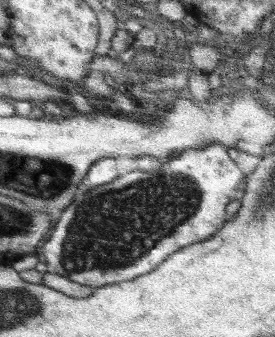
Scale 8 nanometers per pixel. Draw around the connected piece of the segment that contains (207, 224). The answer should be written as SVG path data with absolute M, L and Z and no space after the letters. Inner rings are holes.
M213 143L199 151L182 151L163 160L160 167L153 171L131 171L111 183L89 187L86 192L77 193L71 205L61 213L53 233L42 245L43 261L49 271L96 290L144 276L181 248L219 233L227 224L225 205L237 195L237 186L246 179L241 169L229 159L227 149L225 145Z

